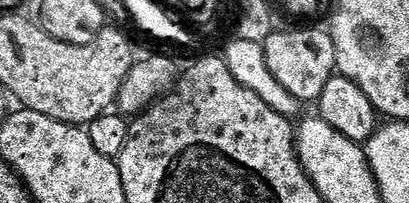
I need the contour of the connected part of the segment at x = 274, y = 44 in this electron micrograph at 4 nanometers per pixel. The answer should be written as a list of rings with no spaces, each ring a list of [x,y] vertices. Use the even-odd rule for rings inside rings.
[[[327,28],[324,29],[284,29],[273,31],[264,41],[266,67],[270,67],[270,75],[297,97],[301,103],[319,102],[322,87],[330,83],[337,72],[334,39]]]

